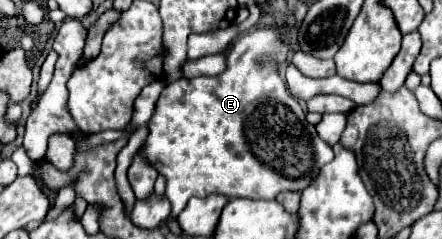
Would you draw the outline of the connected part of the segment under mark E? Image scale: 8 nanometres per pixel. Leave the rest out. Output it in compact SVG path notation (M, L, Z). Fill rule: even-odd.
M256 30L256 32L244 32L240 34L232 48L226 52L226 58L228 58L228 70L222 72L220 76L200 76L200 78L180 78L176 82L170 82L164 86L158 102L156 102L156 110L148 122L148 136L146 140L142 142L142 150L140 150L140 156L152 166L158 170L158 174L162 174L166 178L166 198L170 200L172 204L172 216L178 216L182 212L182 208L186 206L186 202L192 198L192 196L208 196L208 194L226 194L230 198L262 198L262 200L274 200L278 192L284 192L284 190L296 190L296 192L302 192L304 186L308 186L308 182L312 182L312 178L316 178L316 174L320 172L320 168L324 164L328 164L334 154L332 154L332 148L318 136L316 128L312 124L306 122L306 114L302 110L302 106L296 102L296 98L290 94L286 82L280 78L278 74L278 66L286 60L286 52L288 52L288 46L282 44L280 40L280 30Z

